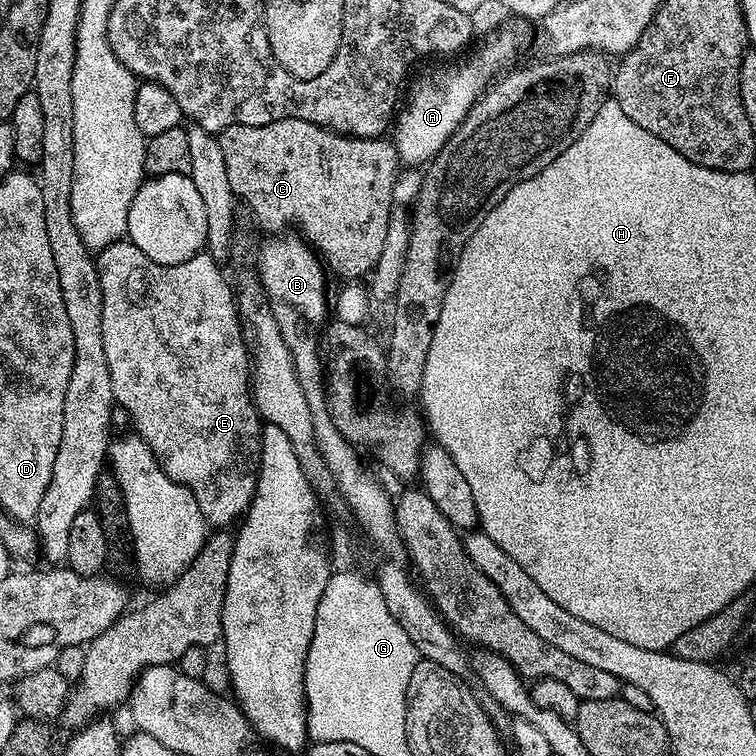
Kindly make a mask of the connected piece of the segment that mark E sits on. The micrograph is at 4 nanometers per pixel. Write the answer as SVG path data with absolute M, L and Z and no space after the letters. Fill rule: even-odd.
M125 238L110 246L99 249L96 269L100 272L102 286L102 342L106 346L106 366L110 366L110 386L114 386L116 404L127 413L130 424L136 428L135 435L141 436L150 446L162 470L174 482L190 490L198 510L202 510L204 521L216 530L224 530L235 525L252 505L256 493L256 483L260 473L260 430L262 421L256 405L252 402L250 383L250 353L242 331L242 321L238 307L238 296L228 285L221 265L206 250L200 251L181 265L159 265L152 262L131 240Z

